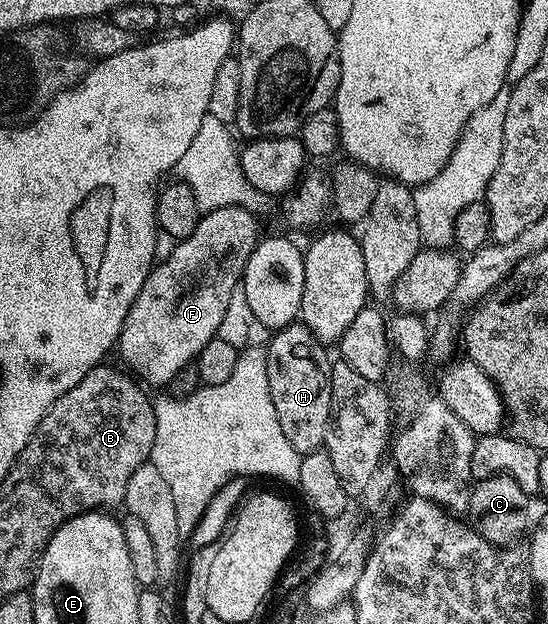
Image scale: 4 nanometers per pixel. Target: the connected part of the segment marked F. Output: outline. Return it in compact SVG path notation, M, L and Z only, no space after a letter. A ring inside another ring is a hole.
M239 204L205 213L196 230L192 230L188 238L177 241L172 254L159 259L151 268L144 286L140 286L140 294L136 294L136 302L132 302L132 310L128 310L128 318L124 318L116 345L117 355L122 355L123 362L127 364L125 367L139 381L147 385L169 385L170 380L176 378L184 366L195 363L204 346L217 337L220 322L226 320L228 302L239 291L250 252L260 239L258 220L254 215L251 209L242 208Z

